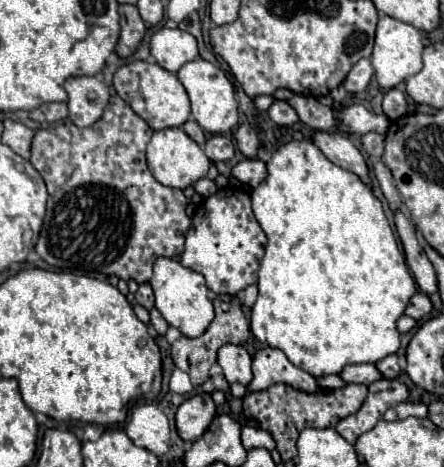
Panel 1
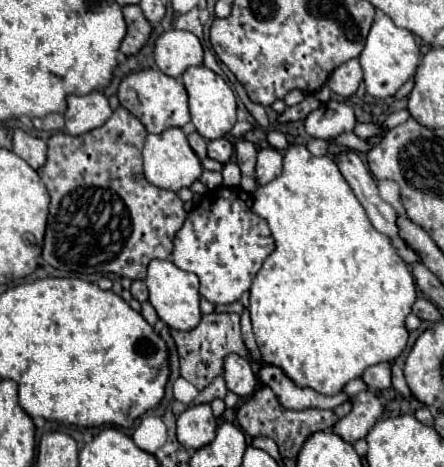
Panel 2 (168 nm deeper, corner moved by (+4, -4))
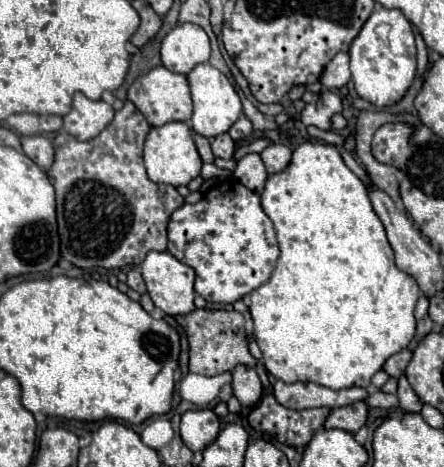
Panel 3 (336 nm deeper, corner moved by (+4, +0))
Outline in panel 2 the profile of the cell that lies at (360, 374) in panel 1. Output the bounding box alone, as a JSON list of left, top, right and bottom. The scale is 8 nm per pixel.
[362,363,392,391]

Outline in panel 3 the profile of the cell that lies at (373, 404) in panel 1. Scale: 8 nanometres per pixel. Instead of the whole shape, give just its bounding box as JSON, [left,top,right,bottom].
[326,401,368,435]

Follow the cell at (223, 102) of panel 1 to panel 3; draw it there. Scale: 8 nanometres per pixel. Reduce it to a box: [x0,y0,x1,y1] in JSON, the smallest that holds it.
[188,63,242,139]

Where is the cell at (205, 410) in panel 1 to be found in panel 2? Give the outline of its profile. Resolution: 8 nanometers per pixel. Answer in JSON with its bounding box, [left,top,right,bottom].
[178,403,216,451]

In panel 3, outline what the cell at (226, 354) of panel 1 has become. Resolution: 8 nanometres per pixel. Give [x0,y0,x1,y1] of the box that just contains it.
[232,365,262,407]

